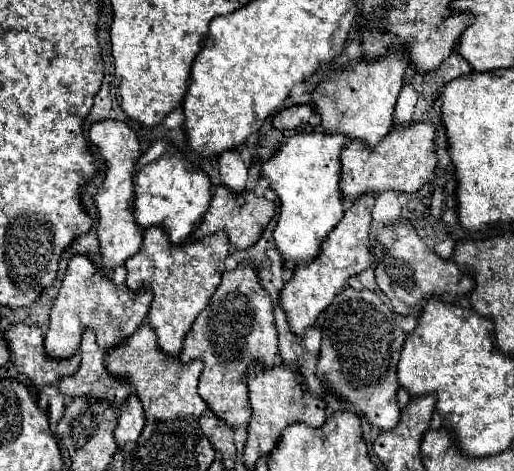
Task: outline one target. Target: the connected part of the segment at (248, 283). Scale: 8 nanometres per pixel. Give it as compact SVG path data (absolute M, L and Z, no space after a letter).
M242 262L234 270L224 272L222 282L216 288L214 296L210 298L206 308L198 314L198 318L194 320L194 324L184 340L184 348L178 356L178 360L182 364L188 364L192 360L200 360L204 364L204 370L200 374L198 392L200 392L202 400L208 404L208 408L214 410L214 414L232 430L236 430L240 426L248 428L248 424L252 420L252 408L248 402L248 388L246 388L246 372L254 364L264 364L266 368L274 368L276 356L278 356L278 338L276 336L278 336L278 332L274 328L272 300L270 300L268 292L260 286L252 264Z

